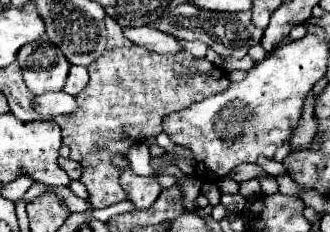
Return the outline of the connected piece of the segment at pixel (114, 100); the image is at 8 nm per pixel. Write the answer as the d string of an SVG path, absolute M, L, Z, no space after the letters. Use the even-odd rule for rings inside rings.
M106 17L104 23L108 31L106 51L88 67L90 83L76 95L78 111L58 117L70 159L78 161L84 169L80 181L90 191L90 205L94 209L104 209L126 199L118 183L122 171L112 165L116 153L128 153L128 149L138 143L134 137L156 137L162 133L162 119L170 111L186 109L192 103L222 93L230 85L228 75L208 59L196 59L188 51L178 55L146 51L130 43L114 19Z

